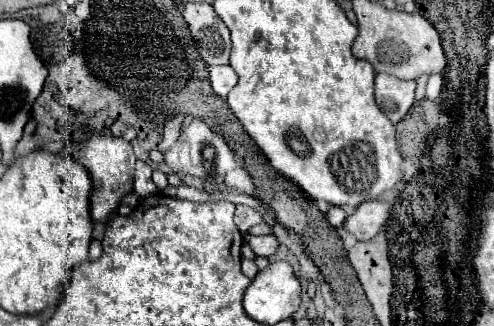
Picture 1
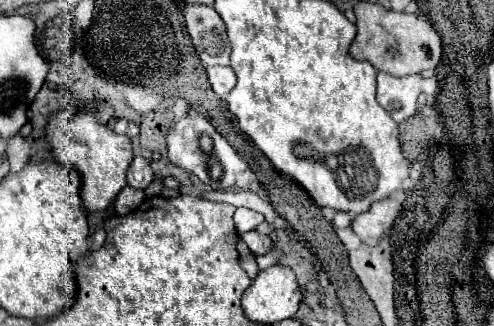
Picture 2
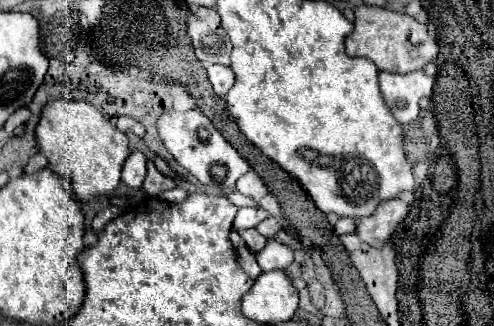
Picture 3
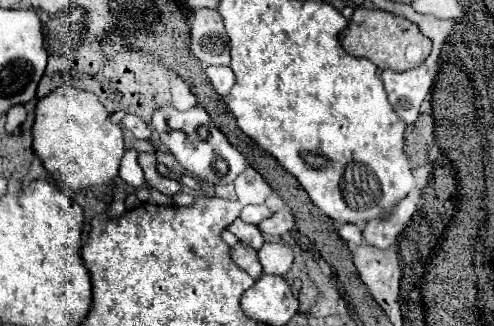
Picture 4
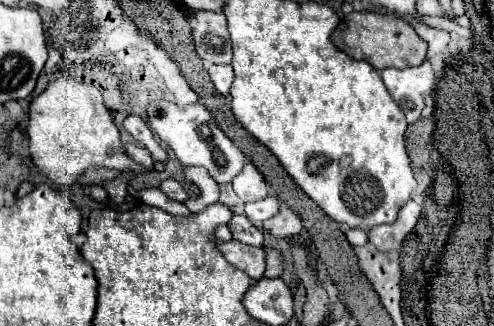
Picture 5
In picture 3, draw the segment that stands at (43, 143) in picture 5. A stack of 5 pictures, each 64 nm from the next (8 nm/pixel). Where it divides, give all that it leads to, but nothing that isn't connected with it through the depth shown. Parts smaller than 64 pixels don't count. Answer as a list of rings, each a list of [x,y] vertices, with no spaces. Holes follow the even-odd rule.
[[[84,98],[50,100],[42,108],[42,116],[36,126],[36,144],[48,158],[48,168],[66,178],[80,200],[92,200],[94,196],[114,192],[120,184],[122,164],[130,154],[127,135],[112,126],[112,122]]]

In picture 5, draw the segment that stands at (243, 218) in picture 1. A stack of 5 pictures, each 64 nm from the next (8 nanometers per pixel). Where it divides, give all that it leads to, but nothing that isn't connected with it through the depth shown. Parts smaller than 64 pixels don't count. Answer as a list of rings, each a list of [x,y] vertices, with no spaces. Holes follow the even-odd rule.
[[[264,198],[264,200],[258,200],[254,204],[246,204],[244,210],[246,210],[246,218],[260,226],[264,220],[268,220],[270,216],[274,216],[278,212],[280,206],[276,206],[276,198]]]

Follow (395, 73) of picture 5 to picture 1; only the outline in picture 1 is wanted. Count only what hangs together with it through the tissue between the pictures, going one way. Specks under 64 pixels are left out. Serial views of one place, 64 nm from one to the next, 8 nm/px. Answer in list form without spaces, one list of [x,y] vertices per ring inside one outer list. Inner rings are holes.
[[[376,74],[376,102],[384,114],[396,124],[400,122],[414,104],[416,82],[400,80],[390,74]]]

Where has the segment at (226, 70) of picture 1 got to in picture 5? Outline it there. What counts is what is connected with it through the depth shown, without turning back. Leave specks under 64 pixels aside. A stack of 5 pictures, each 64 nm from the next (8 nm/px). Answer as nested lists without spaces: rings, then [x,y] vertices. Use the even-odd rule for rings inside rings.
[[[210,66],[210,76],[212,76],[212,82],[214,82],[216,90],[220,94],[228,96],[228,90],[230,90],[232,80],[234,80],[232,66]]]

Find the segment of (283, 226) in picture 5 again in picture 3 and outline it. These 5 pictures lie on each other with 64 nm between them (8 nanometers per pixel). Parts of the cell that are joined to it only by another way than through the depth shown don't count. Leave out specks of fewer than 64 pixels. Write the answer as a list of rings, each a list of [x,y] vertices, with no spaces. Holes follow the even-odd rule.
[[[270,216],[270,218],[262,220],[262,222],[256,226],[256,230],[258,230],[262,236],[266,236],[266,238],[274,238],[274,234],[276,234],[280,228],[282,228],[282,226],[280,226],[280,216]]]

